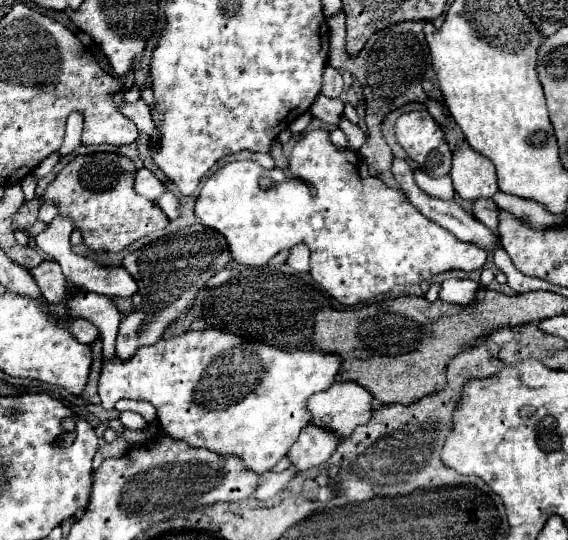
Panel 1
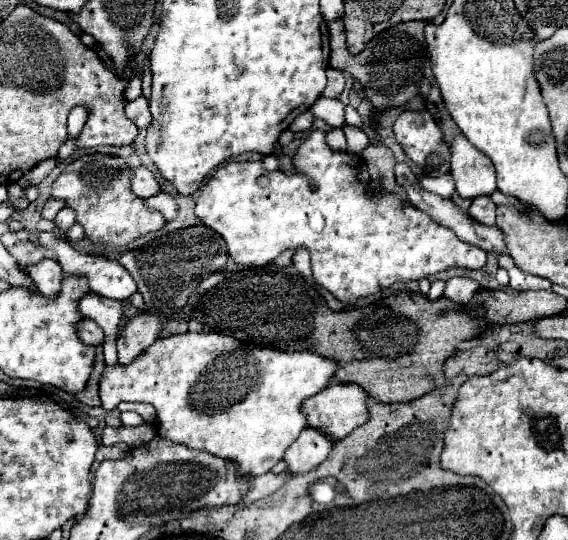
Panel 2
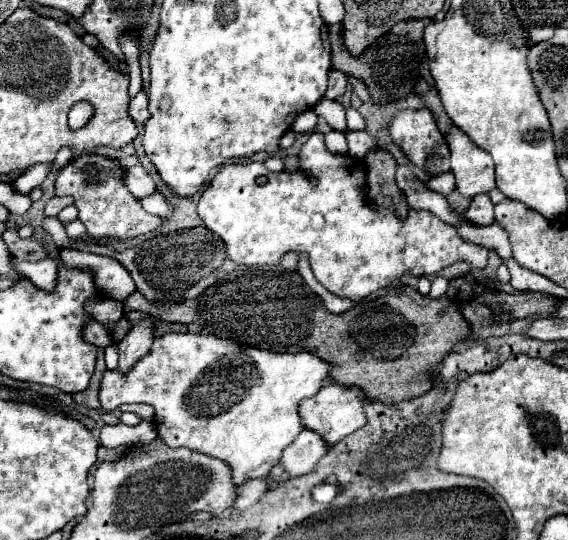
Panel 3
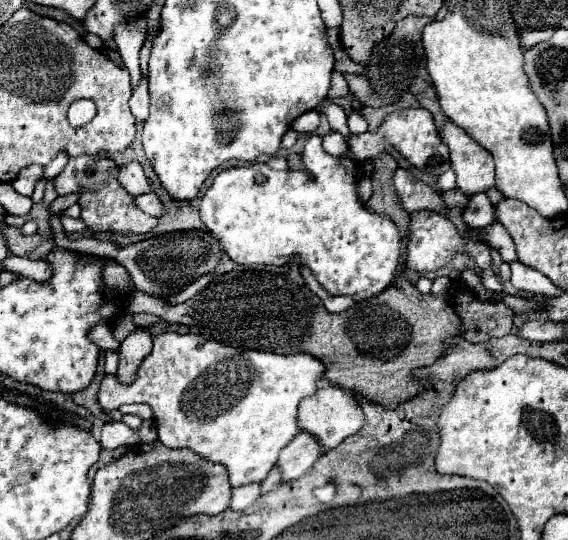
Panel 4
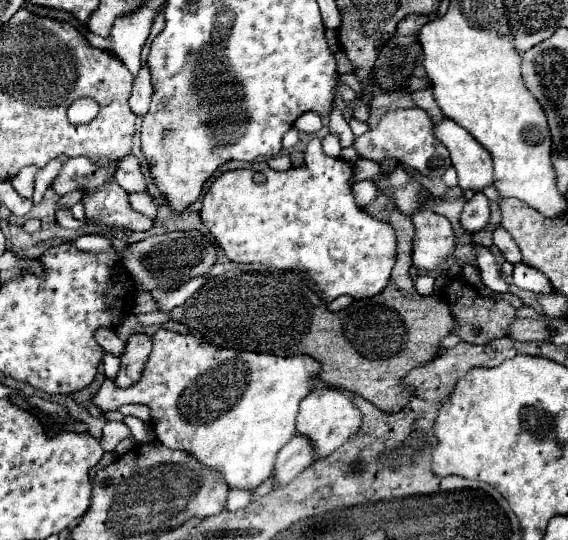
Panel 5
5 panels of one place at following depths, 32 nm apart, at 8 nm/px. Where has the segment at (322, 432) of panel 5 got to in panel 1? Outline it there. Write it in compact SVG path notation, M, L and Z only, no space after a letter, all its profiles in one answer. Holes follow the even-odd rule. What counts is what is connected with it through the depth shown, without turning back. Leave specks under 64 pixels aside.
M334 382L328 390L322 390L314 396L310 396L310 400L306 402L306 408L312 414L310 424L326 428L330 432L334 432L338 438L346 438L350 436L358 424L368 424L372 418L372 396L368 392L364 392L364 388L356 382Z

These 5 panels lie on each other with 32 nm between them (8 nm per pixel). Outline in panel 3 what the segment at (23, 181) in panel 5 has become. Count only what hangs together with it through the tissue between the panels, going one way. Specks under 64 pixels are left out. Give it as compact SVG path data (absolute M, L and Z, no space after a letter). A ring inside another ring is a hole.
M38 164L38 166L32 166L30 170L24 170L20 174L20 178L12 184L14 188L18 188L20 194L30 194L38 184L44 182L44 176L48 176L48 164Z

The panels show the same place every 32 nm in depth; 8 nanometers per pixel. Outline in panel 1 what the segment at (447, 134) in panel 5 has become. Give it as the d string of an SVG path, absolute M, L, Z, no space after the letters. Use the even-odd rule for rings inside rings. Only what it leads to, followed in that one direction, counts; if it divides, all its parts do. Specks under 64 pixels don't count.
M460 140L454 148L450 176L460 198L492 198L498 192L494 164L480 152L472 150L466 140Z

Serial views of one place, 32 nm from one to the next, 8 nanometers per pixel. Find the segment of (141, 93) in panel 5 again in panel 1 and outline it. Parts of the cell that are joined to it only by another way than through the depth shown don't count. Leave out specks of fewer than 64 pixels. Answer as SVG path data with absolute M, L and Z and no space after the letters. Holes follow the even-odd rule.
M138 100L134 104L124 104L124 108L120 108L120 112L124 116L128 116L140 132L146 132L148 136L154 136L156 134L156 128L152 124L152 116L150 116L150 108L146 106L144 100Z

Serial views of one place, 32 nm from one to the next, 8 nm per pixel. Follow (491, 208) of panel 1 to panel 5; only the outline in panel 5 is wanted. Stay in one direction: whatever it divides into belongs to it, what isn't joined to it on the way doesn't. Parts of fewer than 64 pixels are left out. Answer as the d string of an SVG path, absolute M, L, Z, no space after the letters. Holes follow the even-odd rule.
M478 192L472 200L466 202L466 206L460 214L462 228L468 234L474 234L474 232L482 230L488 224L488 220L490 220L490 202L482 192Z

